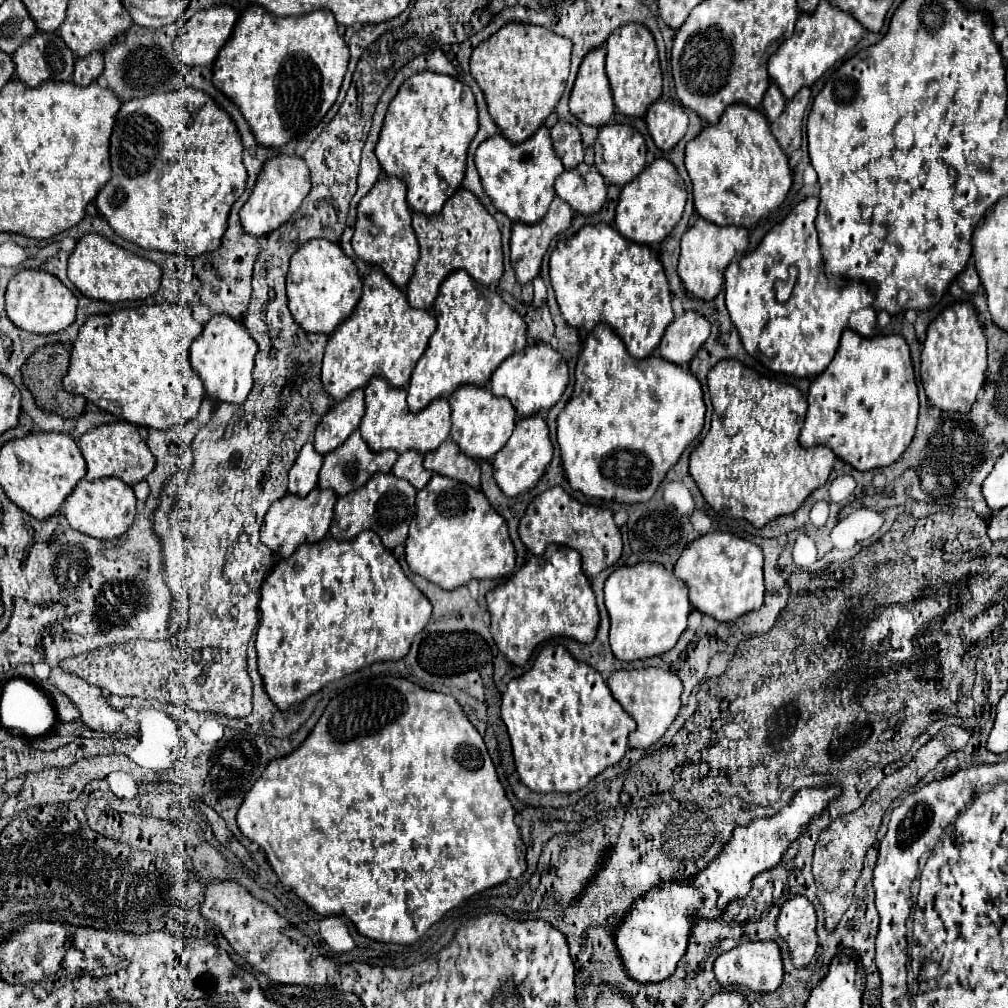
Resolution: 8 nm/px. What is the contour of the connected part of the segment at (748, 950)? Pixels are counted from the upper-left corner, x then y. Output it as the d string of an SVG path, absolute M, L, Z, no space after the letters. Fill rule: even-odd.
M757 940L735 946L729 952L723 952L715 960L715 976L725 986L745 986L755 992L775 992L783 980L783 958L781 948L775 940Z

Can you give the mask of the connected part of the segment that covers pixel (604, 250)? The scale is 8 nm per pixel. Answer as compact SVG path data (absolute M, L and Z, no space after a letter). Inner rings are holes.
M607 224L583 226L575 236L563 238L557 242L551 252L551 284L557 294L557 302L561 314L567 324L573 328L593 330L599 322L609 324L619 338L623 338L627 350L631 350L633 358L649 358L653 350L659 346L665 328L673 320L671 310L671 290L667 276L659 258L649 250L649 246L635 246L635 242L627 242L615 228Z

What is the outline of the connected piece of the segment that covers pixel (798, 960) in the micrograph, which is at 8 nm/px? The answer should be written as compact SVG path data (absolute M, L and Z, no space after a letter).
M805 896L787 900L777 918L777 930L791 948L793 964L805 966L817 950L817 916L813 904Z

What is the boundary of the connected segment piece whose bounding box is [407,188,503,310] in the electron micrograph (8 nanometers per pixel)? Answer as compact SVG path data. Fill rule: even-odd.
M459 188L435 216L413 214L413 230L421 246L421 258L415 266L415 274L407 284L407 298L415 308L431 308L441 282L455 270L465 270L477 282L491 286L503 276L503 250L501 232L495 218L481 206L475 194Z

